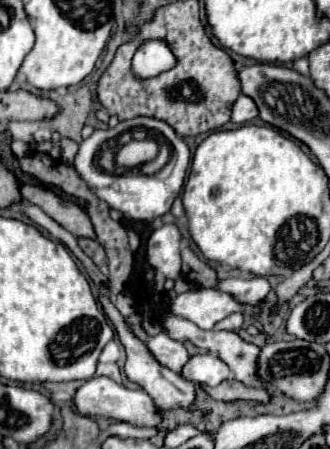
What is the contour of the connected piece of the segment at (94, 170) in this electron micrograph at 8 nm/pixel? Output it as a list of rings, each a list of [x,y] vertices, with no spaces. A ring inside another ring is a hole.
[[[137,116],[137,118],[131,118],[131,120],[123,120],[119,122],[115,128],[107,128],[107,130],[95,130],[89,138],[85,138],[81,144],[79,144],[79,150],[75,154],[75,160],[73,160],[73,168],[77,170],[79,178],[89,186],[89,190],[103,202],[107,202],[113,210],[119,210],[123,212],[127,218],[131,220],[153,220],[153,218],[159,218],[163,216],[165,212],[169,212],[171,208],[171,202],[175,200],[175,196],[179,194],[181,186],[183,186],[183,178],[185,178],[185,170],[189,166],[189,158],[191,158],[191,152],[189,152],[189,146],[175,134],[175,130],[163,122],[163,120],[157,120],[157,118],[147,118],[147,116]],[[131,128],[147,128],[147,130],[157,130],[161,132],[169,144],[171,144],[171,152],[173,152],[173,172],[165,178],[165,180],[159,180],[157,176],[145,176],[141,172],[123,172],[123,174],[117,174],[117,172],[107,172],[103,166],[101,166],[101,146],[107,142],[107,140],[113,140],[117,136],[121,136],[123,132],[131,130]]]

